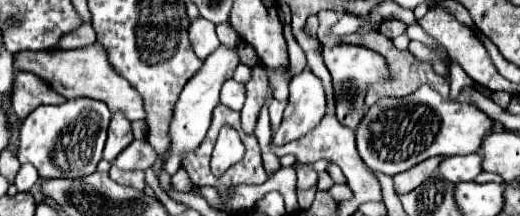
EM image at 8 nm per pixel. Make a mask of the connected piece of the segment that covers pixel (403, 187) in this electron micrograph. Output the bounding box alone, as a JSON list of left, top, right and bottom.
[393,156,443,194]

